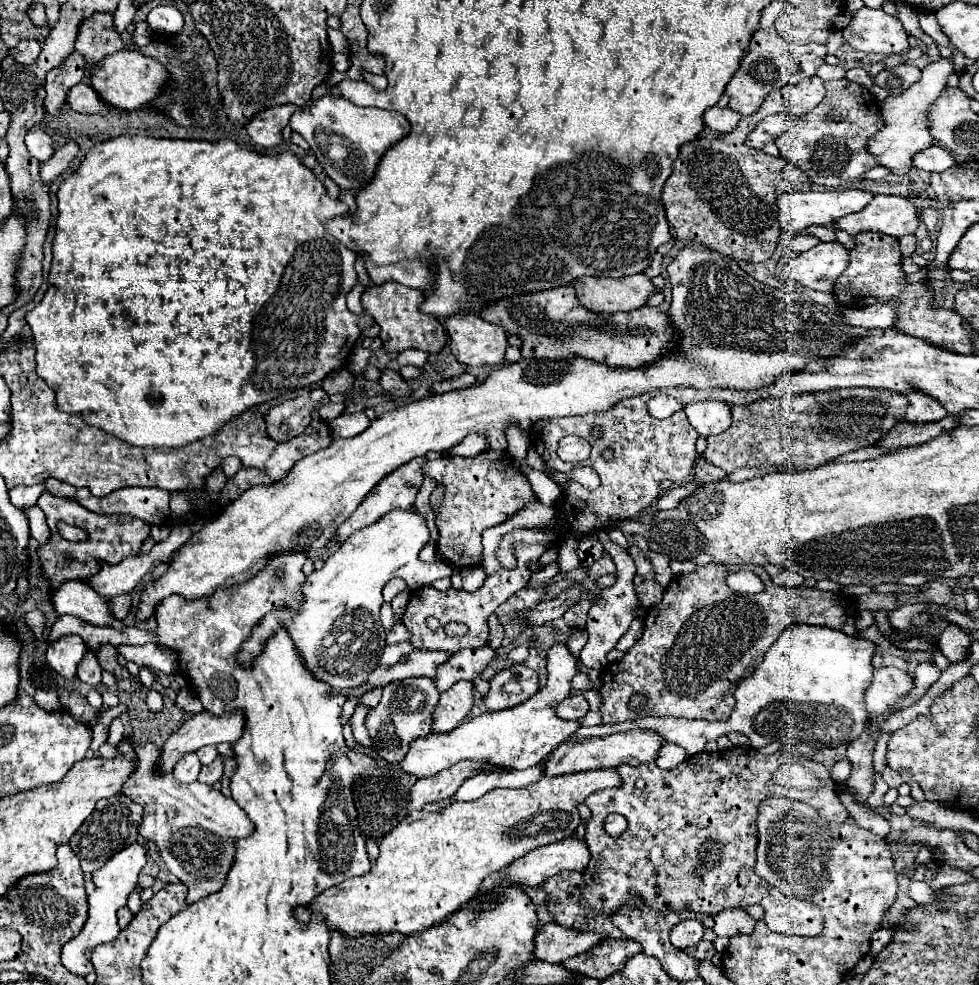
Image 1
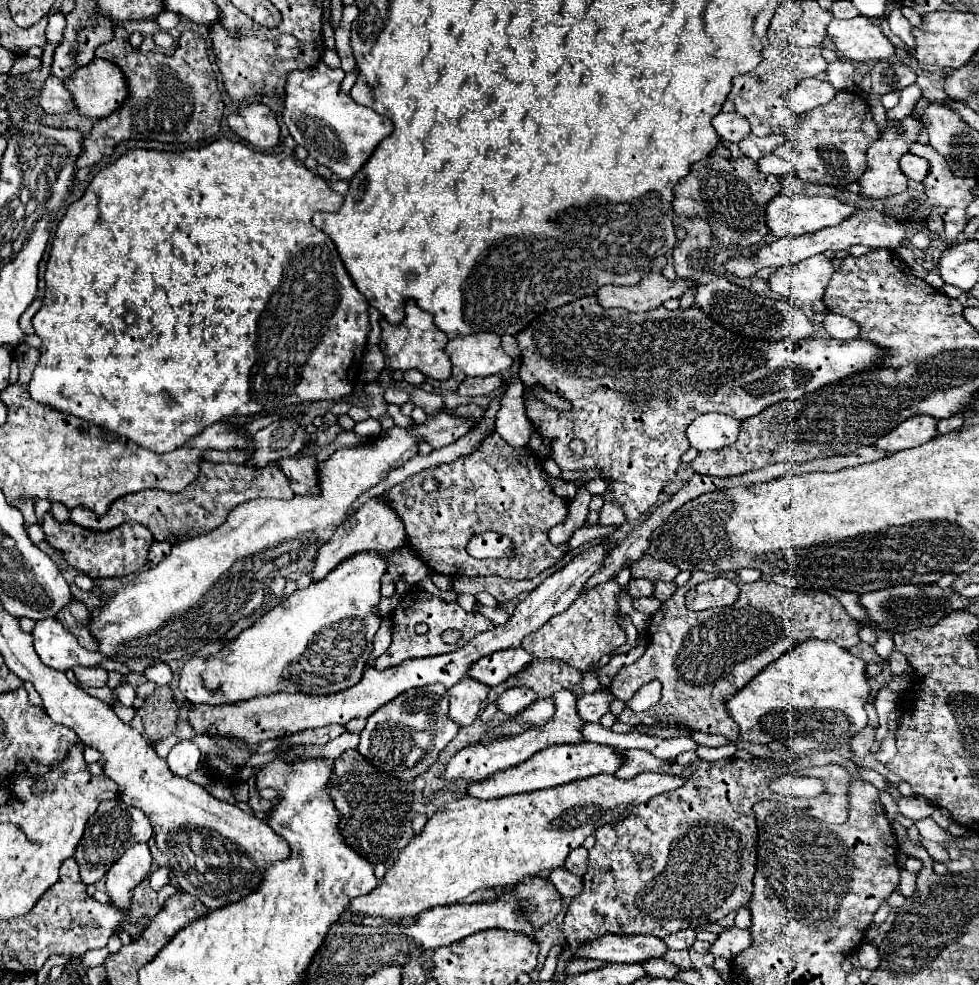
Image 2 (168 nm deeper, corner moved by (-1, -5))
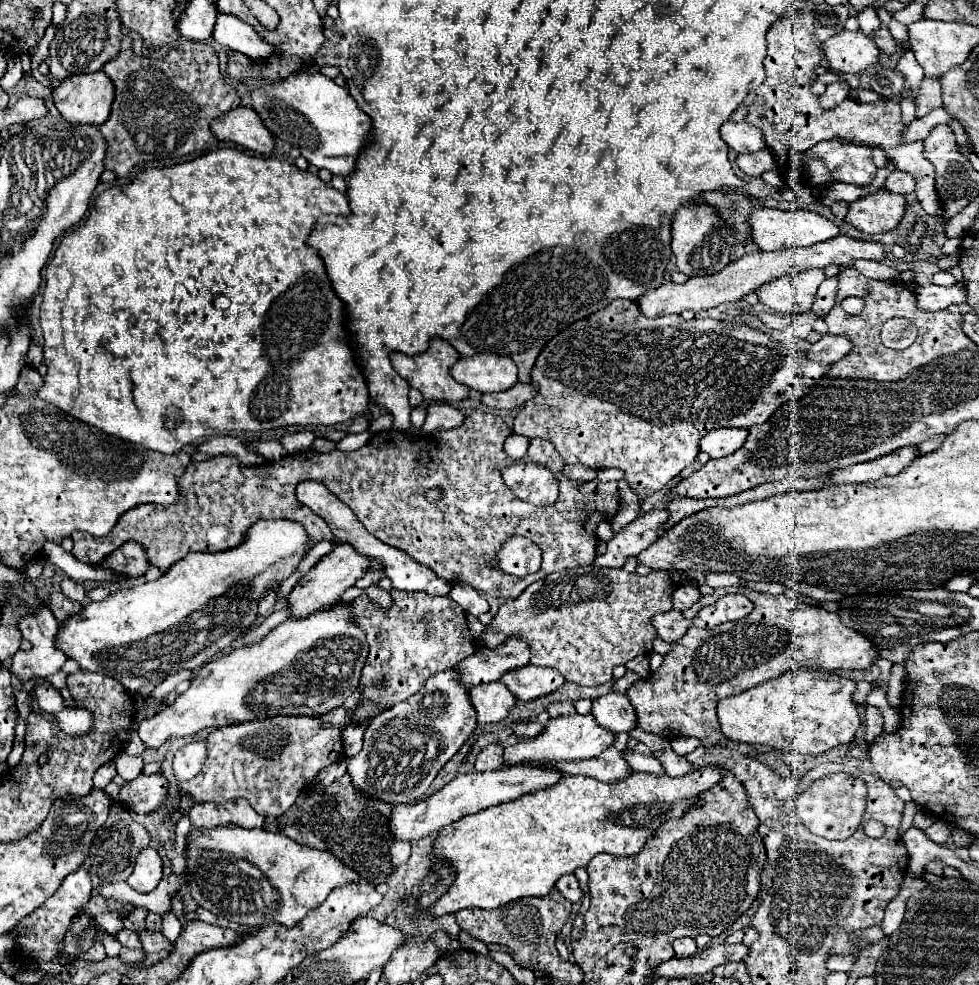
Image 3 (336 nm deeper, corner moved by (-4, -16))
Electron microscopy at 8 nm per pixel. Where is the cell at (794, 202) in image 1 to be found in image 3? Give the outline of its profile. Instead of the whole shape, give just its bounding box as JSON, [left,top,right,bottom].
[749,208,839,250]

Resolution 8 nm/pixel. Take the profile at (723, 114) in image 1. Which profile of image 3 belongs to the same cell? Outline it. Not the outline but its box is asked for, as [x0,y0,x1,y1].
[721,122,767,154]

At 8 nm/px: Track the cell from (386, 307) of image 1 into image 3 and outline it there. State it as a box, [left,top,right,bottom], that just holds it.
[391,338,469,404]

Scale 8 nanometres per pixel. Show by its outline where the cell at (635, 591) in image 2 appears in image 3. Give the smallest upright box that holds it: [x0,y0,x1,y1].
[481,564,677,686]

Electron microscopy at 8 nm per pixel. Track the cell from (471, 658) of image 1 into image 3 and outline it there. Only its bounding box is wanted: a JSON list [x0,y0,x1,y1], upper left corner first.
[501,664,565,702]

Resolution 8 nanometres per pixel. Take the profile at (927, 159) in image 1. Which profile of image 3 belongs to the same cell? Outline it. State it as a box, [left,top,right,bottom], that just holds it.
[883,170,915,194]

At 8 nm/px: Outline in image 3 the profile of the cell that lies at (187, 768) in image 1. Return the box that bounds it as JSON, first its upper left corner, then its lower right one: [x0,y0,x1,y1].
[173,740,207,782]

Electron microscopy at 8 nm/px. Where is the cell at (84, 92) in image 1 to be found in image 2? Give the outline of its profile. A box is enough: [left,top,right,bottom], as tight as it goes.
[40,75,76,113]

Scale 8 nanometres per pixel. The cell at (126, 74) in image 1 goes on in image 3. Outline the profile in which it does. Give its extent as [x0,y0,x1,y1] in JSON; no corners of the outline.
[51,72,115,126]

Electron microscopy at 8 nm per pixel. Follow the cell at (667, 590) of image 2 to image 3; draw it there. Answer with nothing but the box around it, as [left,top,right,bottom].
[673,584,701,610]

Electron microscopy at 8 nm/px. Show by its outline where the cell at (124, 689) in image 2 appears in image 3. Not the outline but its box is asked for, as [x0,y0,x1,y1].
[137,606,369,748]

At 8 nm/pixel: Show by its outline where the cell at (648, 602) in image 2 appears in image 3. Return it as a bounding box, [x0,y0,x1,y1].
[653,610,689,642]

